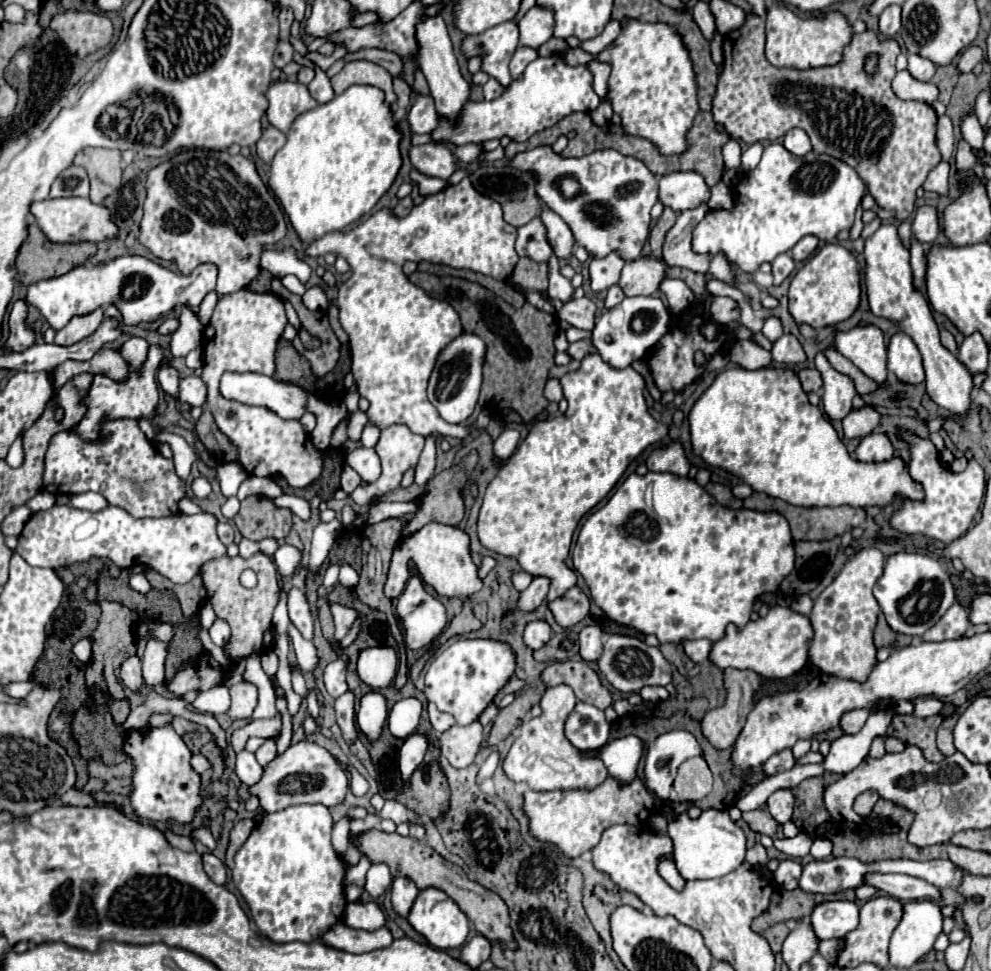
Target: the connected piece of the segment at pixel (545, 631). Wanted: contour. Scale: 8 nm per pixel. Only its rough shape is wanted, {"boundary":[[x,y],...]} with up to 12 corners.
{"boundary":[[532,621],[524,629],[530,649],[550,641],[552,631],[546,621]]}

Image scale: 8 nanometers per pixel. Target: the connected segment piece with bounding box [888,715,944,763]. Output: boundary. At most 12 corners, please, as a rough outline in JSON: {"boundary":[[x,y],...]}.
{"boundary":[[896,715],[888,737],[918,745],[930,763],[944,755],[936,747],[942,717]]}

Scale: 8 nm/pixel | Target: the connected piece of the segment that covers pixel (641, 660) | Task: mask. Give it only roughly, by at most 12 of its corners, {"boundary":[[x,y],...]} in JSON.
{"boundary":[[608,635],[598,659],[622,693],[668,685],[672,665],[658,647]]}

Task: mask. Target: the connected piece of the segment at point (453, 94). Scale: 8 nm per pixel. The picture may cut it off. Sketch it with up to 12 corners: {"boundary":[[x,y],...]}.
{"boundary":[[440,15],[416,25],[418,59],[436,111],[454,117],[468,101]]}

